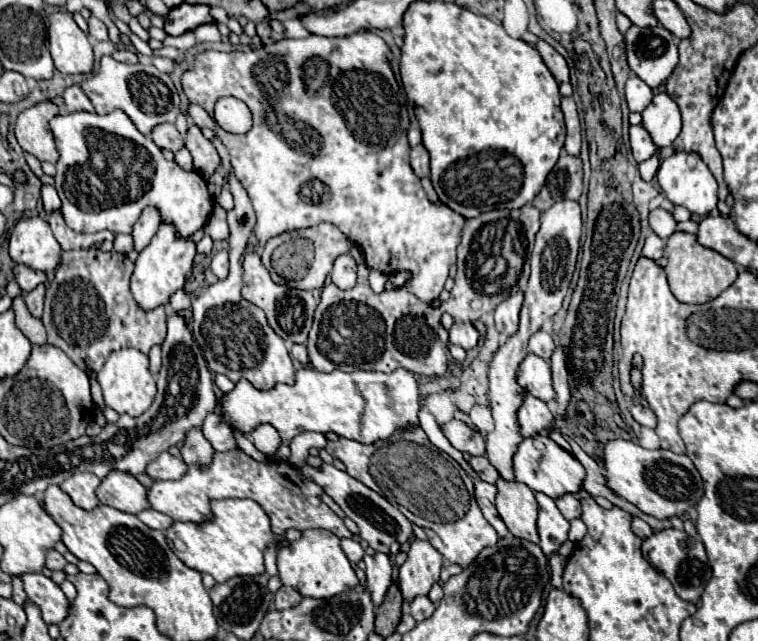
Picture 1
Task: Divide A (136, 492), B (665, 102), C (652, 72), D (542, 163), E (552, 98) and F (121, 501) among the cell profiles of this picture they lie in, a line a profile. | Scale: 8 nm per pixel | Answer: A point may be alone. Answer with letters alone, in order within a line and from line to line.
A F
B
C
D E

